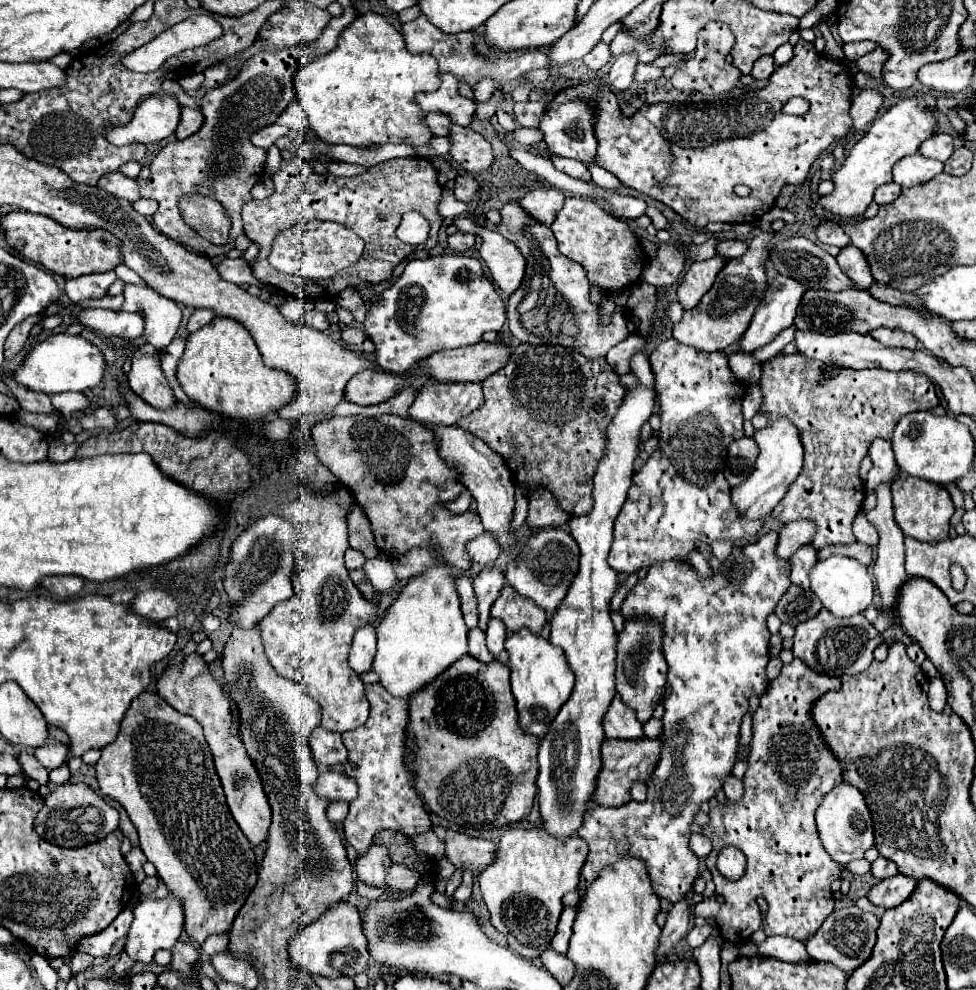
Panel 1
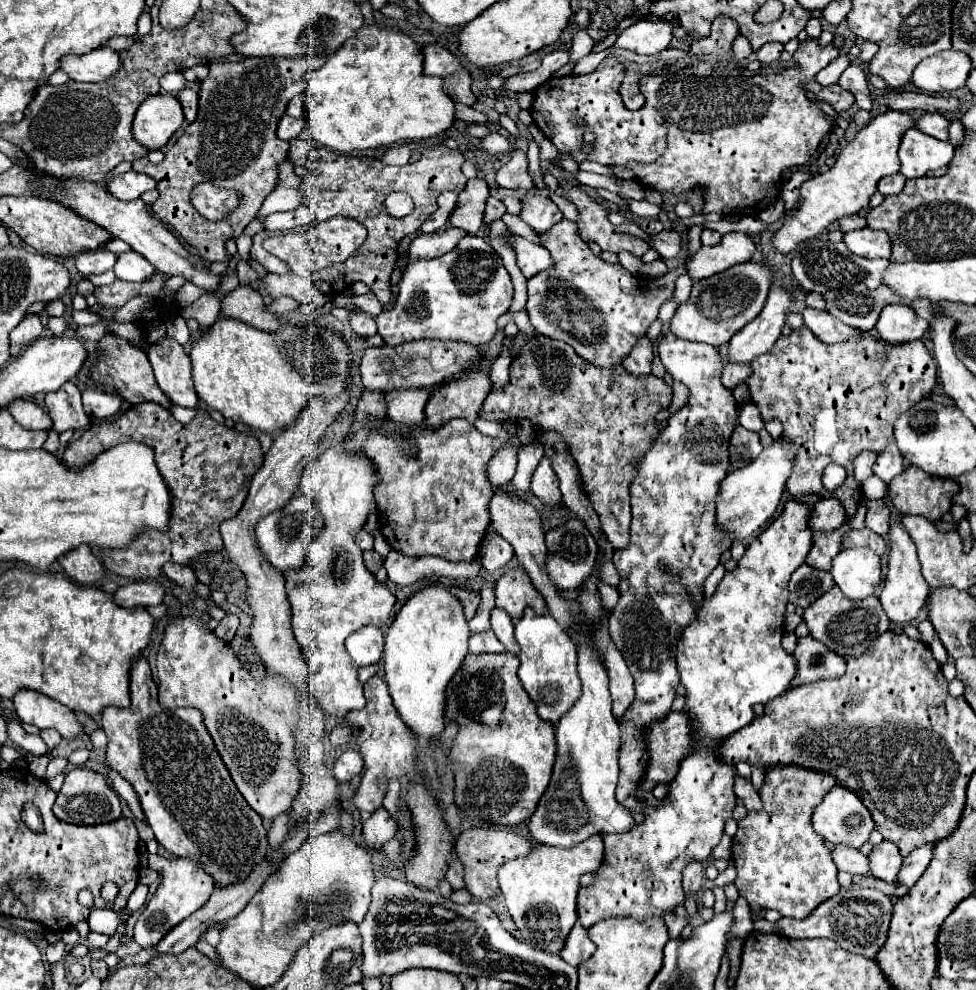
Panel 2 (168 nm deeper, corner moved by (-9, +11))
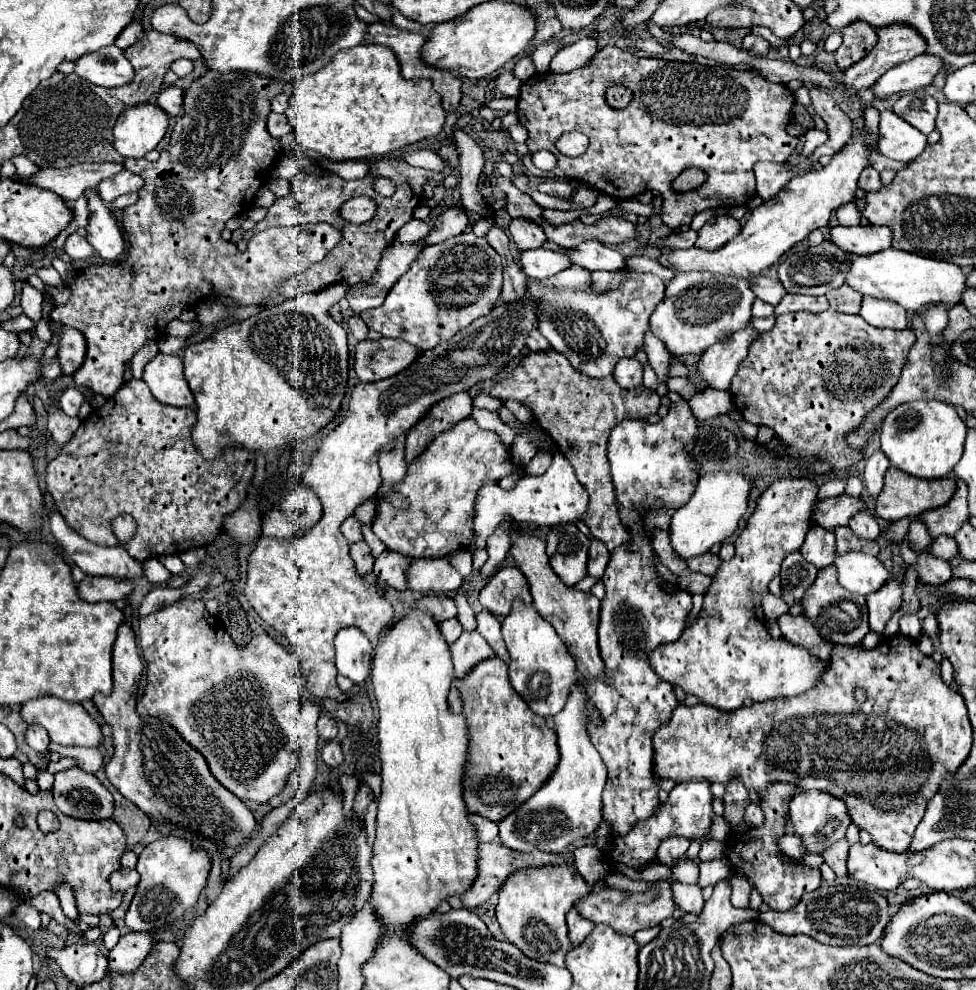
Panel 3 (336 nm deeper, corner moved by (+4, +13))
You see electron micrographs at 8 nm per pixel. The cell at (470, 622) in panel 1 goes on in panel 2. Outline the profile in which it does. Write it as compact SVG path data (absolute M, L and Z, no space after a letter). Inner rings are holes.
M453 586L451 592L461 600L461 604L465 606L465 616L467 616L467 620L471 620L477 614L477 608L479 608L479 602L481 602L479 592L473 592L473 590L467 590L467 588L459 588L459 586Z

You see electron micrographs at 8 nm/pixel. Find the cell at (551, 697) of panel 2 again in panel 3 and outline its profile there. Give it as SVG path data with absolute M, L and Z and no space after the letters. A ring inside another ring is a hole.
M514 600L510 614L502 622L502 636L512 656L508 666L512 688L538 716L558 714L570 696L572 684L578 682L578 670L572 654L558 638L554 626L546 622L534 606L526 606L524 602Z

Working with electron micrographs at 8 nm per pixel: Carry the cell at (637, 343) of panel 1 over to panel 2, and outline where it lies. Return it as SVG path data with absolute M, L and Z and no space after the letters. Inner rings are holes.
M641 336L641 340L637 340L633 350L623 358L621 364L627 368L627 372L635 376L645 376L651 372L651 360L653 360L653 344L647 336Z

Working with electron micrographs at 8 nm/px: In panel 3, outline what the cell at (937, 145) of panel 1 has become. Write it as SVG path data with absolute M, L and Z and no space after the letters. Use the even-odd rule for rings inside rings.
M914 90L902 94L894 102L894 112L910 122L914 128L918 128L922 134L930 134L936 126L936 112L938 112L938 102L924 90Z

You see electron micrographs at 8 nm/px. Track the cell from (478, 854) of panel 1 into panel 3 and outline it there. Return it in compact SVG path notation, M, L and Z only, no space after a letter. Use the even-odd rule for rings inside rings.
M490 842L490 844L480 844L478 862L480 862L480 870L478 870L476 882L472 884L472 890L468 890L468 892L464 892L460 896L466 910L474 910L480 904L484 904L492 894L496 894L500 890L500 886L504 884L504 880L510 874L514 874L518 870L528 870L528 868L542 868L542 866L556 866L556 864L574 864L574 856L572 856L572 852L566 852L566 854L544 854L544 852L538 852L538 850L532 852L532 854L516 854L514 850L508 850L506 846Z

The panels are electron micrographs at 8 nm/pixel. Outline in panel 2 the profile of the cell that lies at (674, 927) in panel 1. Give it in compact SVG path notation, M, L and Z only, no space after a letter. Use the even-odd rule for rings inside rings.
M687 864L683 872L683 892L685 896L695 896L703 886L703 864Z

